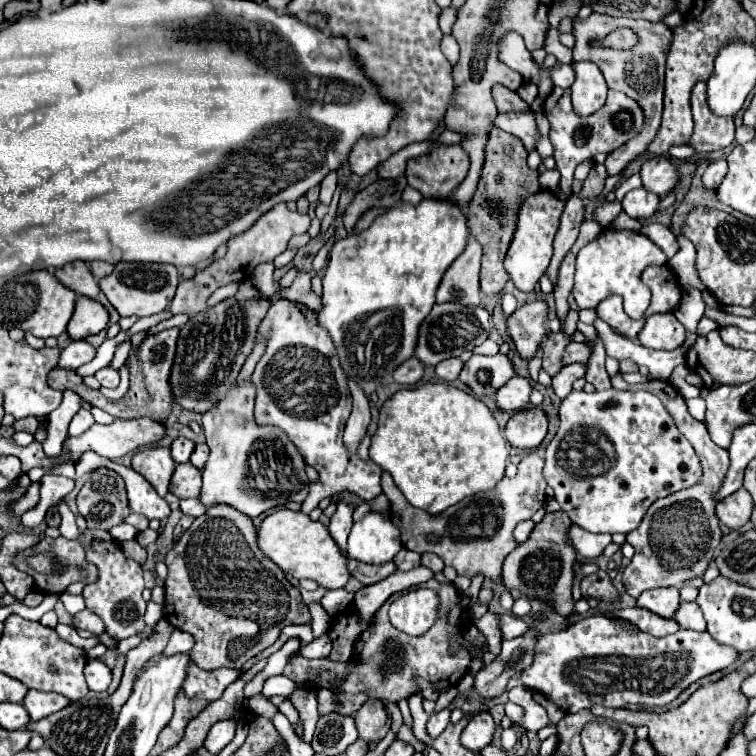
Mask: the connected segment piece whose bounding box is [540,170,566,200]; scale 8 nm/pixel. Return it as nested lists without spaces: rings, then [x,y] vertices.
[[[546,170],[546,172],[542,172],[542,174],[540,174],[540,184],[542,184],[542,188],[552,190],[558,198],[566,200],[566,196],[558,192],[558,180],[560,180],[560,174],[558,174],[556,170]]]

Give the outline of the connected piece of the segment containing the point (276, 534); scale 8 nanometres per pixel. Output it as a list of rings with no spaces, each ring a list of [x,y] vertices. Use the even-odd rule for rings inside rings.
[[[276,508],[270,512],[258,528],[258,548],[286,574],[294,578],[310,578],[316,580],[320,586],[332,590],[332,588],[344,588],[344,584],[350,578],[350,572],[346,568],[346,556],[332,540],[328,528],[322,522],[312,522],[302,512],[292,512],[286,508]]]

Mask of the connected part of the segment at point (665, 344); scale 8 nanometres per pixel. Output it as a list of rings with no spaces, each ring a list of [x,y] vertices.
[[[672,312],[652,314],[646,318],[644,328],[638,334],[638,342],[654,350],[674,350],[682,346],[686,328],[676,320]]]

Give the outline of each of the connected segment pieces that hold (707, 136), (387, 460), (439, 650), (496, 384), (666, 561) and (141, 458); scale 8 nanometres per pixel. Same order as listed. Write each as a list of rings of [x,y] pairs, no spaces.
[[[698,82],[692,88],[690,106],[694,116],[694,136],[686,145],[694,146],[696,152],[714,152],[734,142],[734,120],[716,118],[708,110],[704,82]]]
[[[448,382],[404,388],[390,396],[380,408],[378,430],[372,436],[370,446],[370,458],[382,470],[388,470],[392,474],[396,486],[402,490],[406,500],[412,506],[430,514],[440,514],[448,506],[476,492],[492,490],[504,478],[508,452],[508,442],[488,406]]]
[[[436,578],[428,580],[428,584],[422,584],[422,586],[434,590],[440,598],[438,618],[436,618],[434,626],[418,638],[394,628],[390,624],[388,611],[390,604],[403,593],[393,594],[380,606],[380,610],[376,612],[374,624],[358,640],[358,654],[362,658],[360,664],[350,668],[346,678],[336,686],[338,698],[342,702],[338,712],[354,714],[368,698],[386,698],[390,702],[398,702],[400,698],[408,698],[410,694],[414,694],[416,686],[442,692],[446,688],[456,686],[460,682],[460,678],[468,672],[468,666],[470,666],[468,654],[450,654],[450,650],[448,650],[448,640],[450,640],[450,630],[452,630],[448,624],[450,616],[454,612],[460,612],[460,616],[464,614],[462,622],[466,622],[466,610],[458,608],[460,592],[456,590],[456,586],[452,582],[438,582]]]
[[[504,354],[472,356],[462,372],[460,382],[466,384],[476,396],[492,396],[514,376],[512,362]]]
[[[620,374],[612,376],[612,386],[620,390],[646,390],[650,394],[656,394],[668,414],[674,418],[676,428],[686,436],[686,440],[694,446],[702,466],[704,466],[704,478],[700,484],[674,492],[672,496],[656,500],[648,512],[644,514],[644,520],[640,526],[632,532],[628,532],[626,540],[634,546],[636,554],[632,562],[624,568],[622,572],[622,582],[626,586],[626,592],[634,598],[638,598],[644,590],[650,588],[660,588],[660,586],[684,586],[686,580],[704,576],[710,560],[714,558],[720,540],[722,540],[722,530],[720,530],[720,520],[716,516],[716,492],[720,492],[720,484],[728,472],[728,450],[718,448],[706,426],[698,420],[694,420],[688,410],[682,394],[664,380],[650,380],[646,384],[626,384]]]
[[[162,446],[144,448],[136,452],[132,458],[132,468],[140,472],[160,496],[166,496],[168,492],[174,466],[176,464],[170,456],[170,448],[162,448]]]

